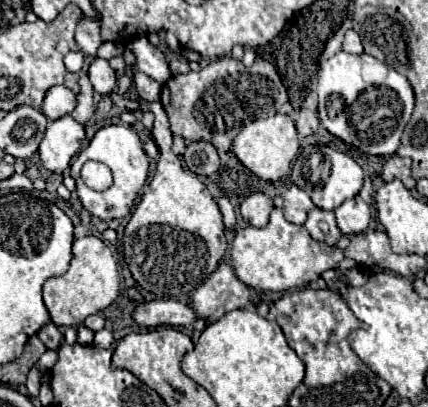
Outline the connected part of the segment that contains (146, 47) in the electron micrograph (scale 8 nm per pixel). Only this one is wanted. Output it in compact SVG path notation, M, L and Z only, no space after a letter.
M136 38L126 48L132 50L136 56L136 70L148 74L150 78L158 80L160 84L164 84L172 76L168 62L164 60L164 54L156 46L152 46L148 42L148 38Z

